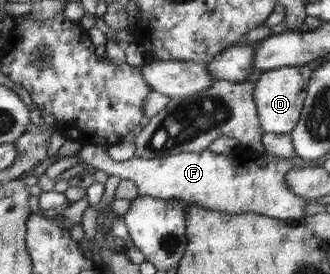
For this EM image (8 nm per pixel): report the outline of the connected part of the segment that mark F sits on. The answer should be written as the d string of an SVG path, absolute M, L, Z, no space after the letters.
M84 145L80 151L76 152L76 157L81 158L84 164L91 165L96 170L105 172L109 177L116 176L120 177L120 179L132 181L138 187L139 196L182 200L183 202L188 202L188 204L201 205L206 210L225 212L226 214L256 213L277 218L278 220L302 221L304 219L304 203L313 201L300 198L294 194L293 189L289 186L289 179L287 179L289 173L293 172L294 169L304 169L304 161L298 168L294 161L287 161L287 159L283 158L264 159L266 165L260 165L258 163L258 155L252 155L254 165L236 165L238 167L236 169L234 165L226 163L234 155L222 156L205 150L200 153L171 154L170 156L150 160L133 158L124 162L113 161L109 157L106 147L100 145Z

